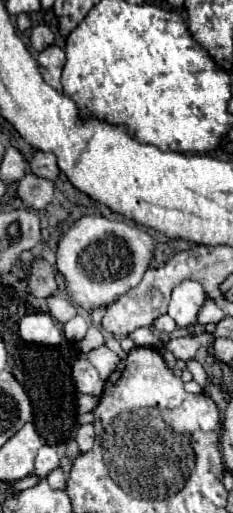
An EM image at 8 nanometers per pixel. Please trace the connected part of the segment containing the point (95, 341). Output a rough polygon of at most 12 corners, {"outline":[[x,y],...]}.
{"outline":[[104,309],[92,314],[92,327],[79,342],[81,353],[104,345],[100,333]]}

